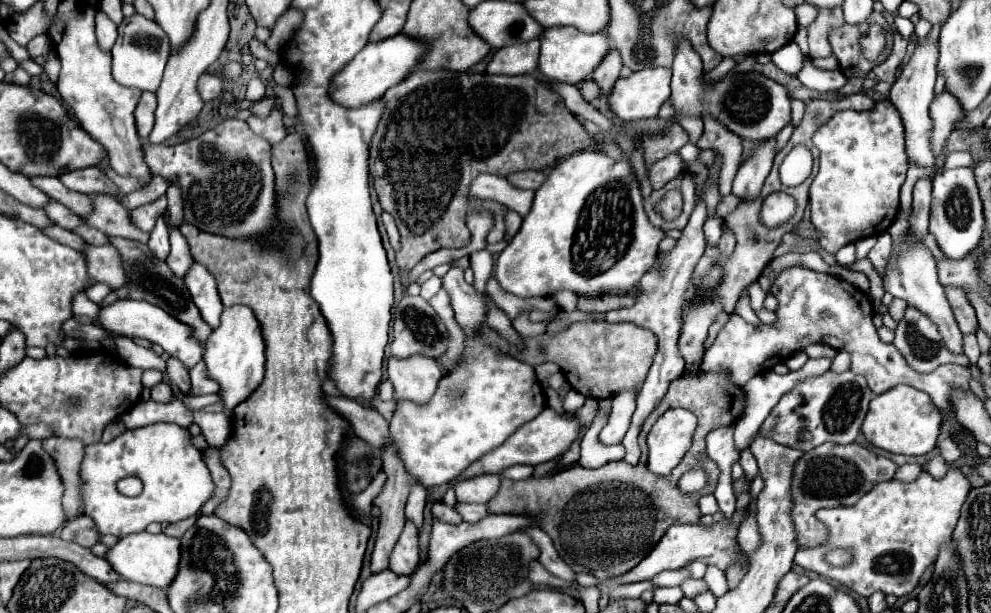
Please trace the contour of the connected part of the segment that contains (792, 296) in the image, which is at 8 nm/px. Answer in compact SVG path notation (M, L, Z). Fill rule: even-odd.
M790 268L784 270L774 286L772 294L778 298L778 310L776 310L776 324L766 326L752 326L746 324L738 314L732 314L726 326L718 332L714 344L706 350L704 360L700 364L700 372L706 374L722 374L728 372L734 386L744 386L754 374L760 374L764 370L772 370L778 362L784 362L788 356L792 356L798 350L804 350L804 346L822 342L836 350L846 350L852 356L852 370L860 376L866 376L866 382L870 384L870 390L874 394L882 394L898 384L908 384L916 390L922 390L930 396L938 412L942 414L942 420L950 418L952 412L952 426L960 426L952 394L956 390L972 392L970 390L970 370L966 366L958 364L942 364L942 368L936 368L930 374L914 372L902 354L894 348L894 344L884 344L878 340L876 328L872 324L872 304L870 296L858 290L852 284L846 284L844 280L838 280L830 274L812 272L806 268Z

